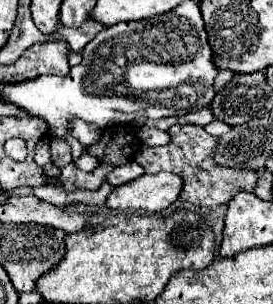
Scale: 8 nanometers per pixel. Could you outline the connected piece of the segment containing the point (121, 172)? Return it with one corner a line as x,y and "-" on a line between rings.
129,161
129,163
121,165
121,167
115,167
115,169
107,175
107,181
109,181
113,187
117,187
117,185
123,185
123,183
129,183
129,181
137,179
141,173
145,173
145,171
139,167
139,163

